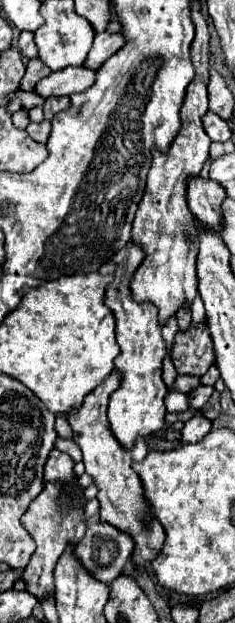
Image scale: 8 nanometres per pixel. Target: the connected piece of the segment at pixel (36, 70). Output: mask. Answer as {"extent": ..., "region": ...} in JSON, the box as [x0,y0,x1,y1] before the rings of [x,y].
{"extent":[20,59,52,91],"region":[[[30,59],[28,65],[26,65],[26,75],[24,75],[22,83],[20,83],[20,89],[32,91],[32,89],[36,87],[36,83],[38,83],[42,77],[46,77],[50,71],[52,71],[52,69],[50,69],[48,65],[44,65],[40,59]]]}

